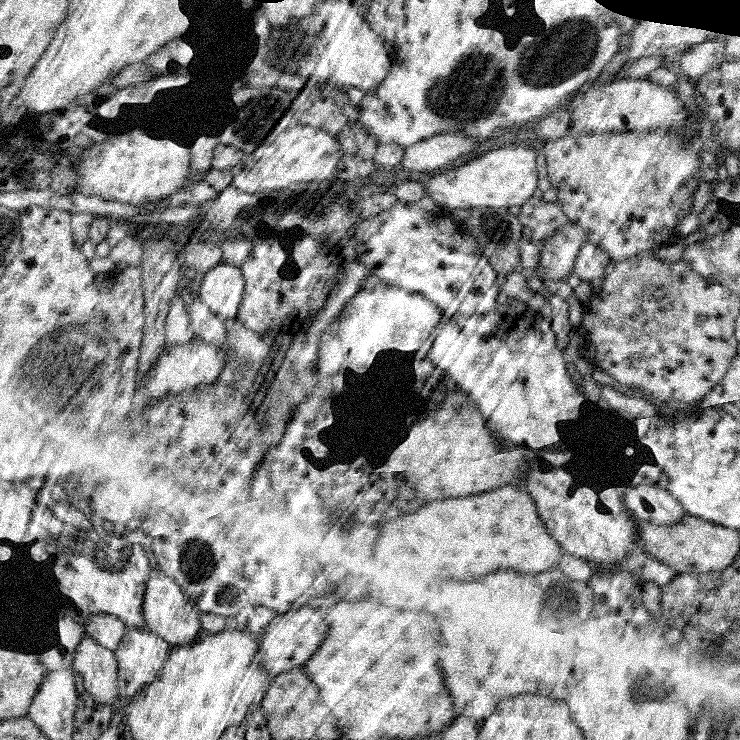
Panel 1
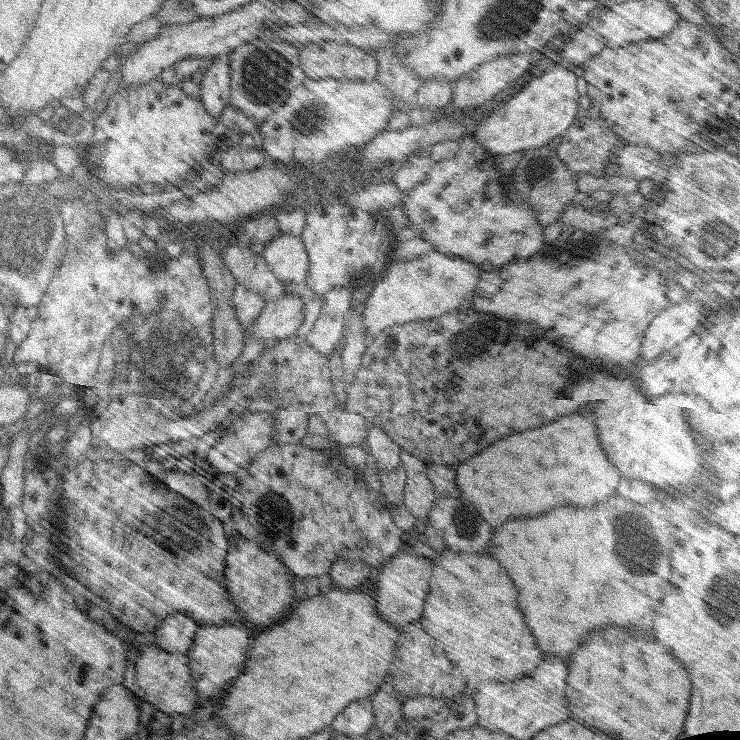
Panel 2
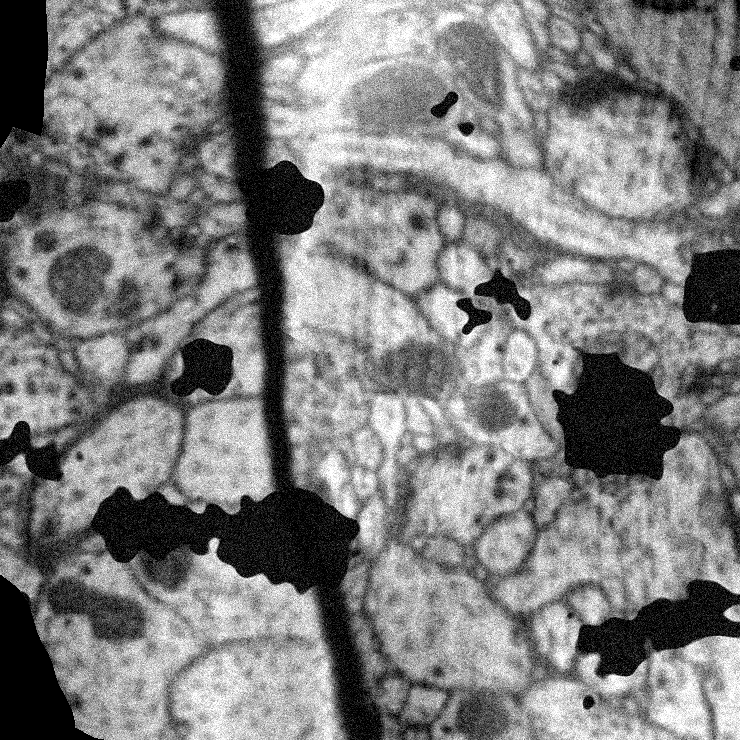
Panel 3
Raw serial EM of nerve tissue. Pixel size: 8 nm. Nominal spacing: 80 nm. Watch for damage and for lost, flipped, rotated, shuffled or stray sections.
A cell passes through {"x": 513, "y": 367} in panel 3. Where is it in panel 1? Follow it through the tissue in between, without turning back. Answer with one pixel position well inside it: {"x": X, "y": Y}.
{"x": 178, "y": 327}

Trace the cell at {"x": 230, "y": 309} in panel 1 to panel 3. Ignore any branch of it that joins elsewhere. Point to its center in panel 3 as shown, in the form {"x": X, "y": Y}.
{"x": 463, "y": 268}

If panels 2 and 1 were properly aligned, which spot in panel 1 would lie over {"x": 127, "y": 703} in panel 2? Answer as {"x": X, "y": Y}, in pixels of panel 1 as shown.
{"x": 73, "y": 687}

